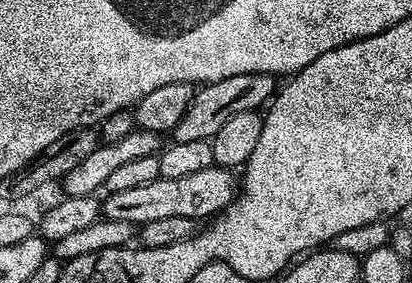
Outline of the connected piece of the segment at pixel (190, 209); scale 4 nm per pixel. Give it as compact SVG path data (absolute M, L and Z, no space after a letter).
M212 165L201 172L180 176L176 180L157 178L152 184L139 184L137 188L127 188L125 192L109 192L101 203L103 215L112 220L128 220L136 228L152 220L161 220L168 216L188 216L199 220L209 220L221 210L227 210L240 189L239 179L234 178L235 171L225 166Z

